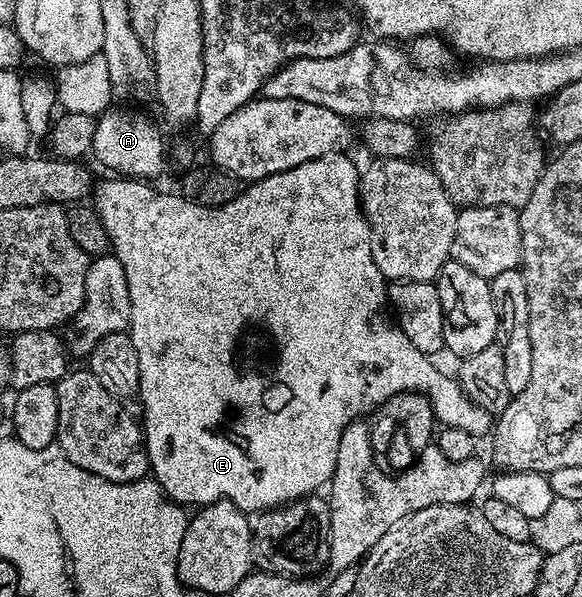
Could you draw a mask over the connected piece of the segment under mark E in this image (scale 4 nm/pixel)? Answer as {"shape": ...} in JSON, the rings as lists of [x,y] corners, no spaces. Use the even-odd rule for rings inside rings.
{"shape":[[[335,153],[333,155],[325,155],[316,161],[304,161],[304,165],[296,165],[287,171],[276,173],[272,177],[264,177],[263,179],[255,179],[249,184],[247,189],[239,190],[234,199],[228,201],[220,207],[206,207],[203,204],[193,203],[189,199],[174,195],[154,195],[154,191],[149,182],[131,179],[129,177],[106,177],[102,184],[97,184],[96,190],[92,195],[92,206],[98,212],[100,221],[104,225],[104,229],[110,238],[109,250],[120,261],[120,265],[124,265],[124,277],[128,277],[128,297],[132,301],[132,313],[130,314],[130,326],[128,334],[132,345],[136,345],[136,361],[140,361],[140,385],[138,386],[137,398],[142,399],[142,411],[146,416],[141,416],[140,424],[145,434],[145,445],[147,457],[150,459],[150,468],[152,478],[162,487],[163,493],[171,503],[179,505],[187,505],[186,503],[194,503],[193,505],[205,505],[207,503],[215,503],[218,499],[230,499],[237,505],[240,510],[247,513],[261,513],[264,511],[272,511],[275,507],[281,507],[284,503],[292,503],[295,499],[305,499],[307,495],[315,494],[319,489],[325,488],[329,484],[330,479],[334,476],[336,469],[336,453],[340,445],[340,437],[342,430],[348,424],[361,420],[366,417],[369,411],[374,411],[381,408],[392,397],[397,395],[405,395],[407,393],[421,393],[427,396],[434,410],[435,420],[442,427],[455,427],[456,429],[464,429],[468,433],[472,433],[475,437],[482,437],[482,434],[489,432],[492,427],[492,416],[490,412],[484,410],[480,405],[472,403],[465,393],[462,392],[462,386],[458,384],[457,378],[445,375],[440,368],[434,364],[435,360],[431,356],[420,353],[420,349],[416,349],[416,345],[412,345],[412,341],[408,341],[408,337],[404,337],[404,333],[397,325],[386,316],[386,287],[388,281],[380,273],[380,269],[374,264],[372,257],[372,249],[370,248],[370,227],[366,223],[366,217],[362,213],[360,206],[360,196],[358,193],[358,185],[360,182],[360,167],[357,167],[352,160],[349,159],[349,154]]]}

